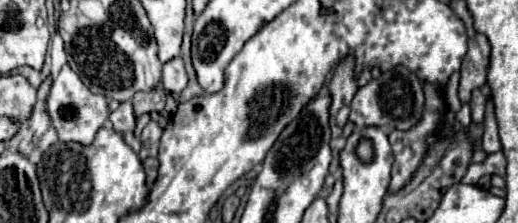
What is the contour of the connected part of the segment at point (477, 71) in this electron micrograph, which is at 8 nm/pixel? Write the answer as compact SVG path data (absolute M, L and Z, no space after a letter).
M476 33L476 37L468 41L468 55L462 63L462 79L460 79L460 87L458 87L458 95L460 95L462 103L470 101L470 95L474 89L482 89L486 85L488 65L490 65L488 39L486 39L486 35Z

